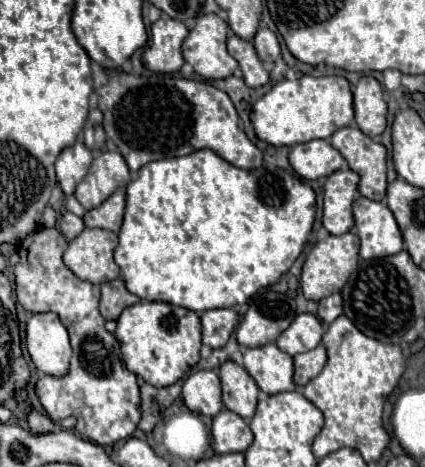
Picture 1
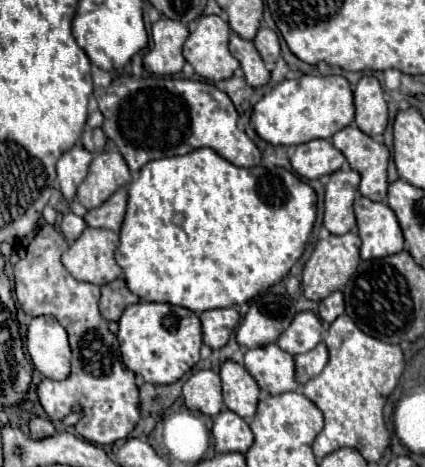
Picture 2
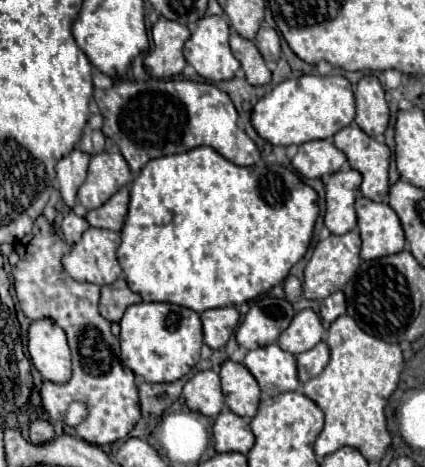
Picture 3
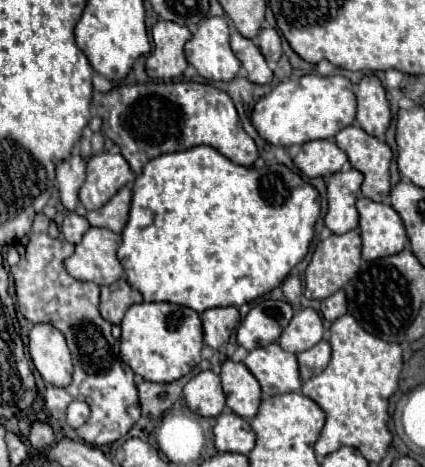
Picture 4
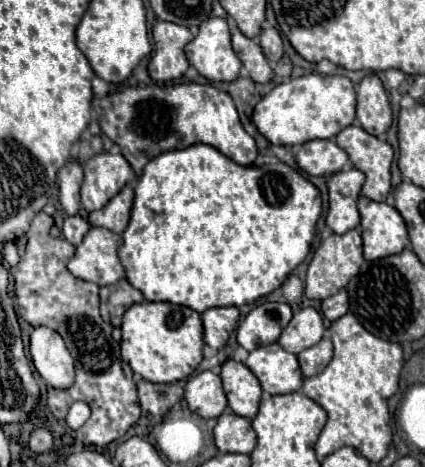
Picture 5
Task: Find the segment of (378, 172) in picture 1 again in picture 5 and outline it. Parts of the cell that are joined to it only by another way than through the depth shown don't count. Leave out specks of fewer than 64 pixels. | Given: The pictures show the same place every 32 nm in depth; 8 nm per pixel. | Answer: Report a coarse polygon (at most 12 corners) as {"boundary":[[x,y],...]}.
{"boundary":[[352,124],[336,136],[366,174],[362,194],[384,202],[394,150]]}

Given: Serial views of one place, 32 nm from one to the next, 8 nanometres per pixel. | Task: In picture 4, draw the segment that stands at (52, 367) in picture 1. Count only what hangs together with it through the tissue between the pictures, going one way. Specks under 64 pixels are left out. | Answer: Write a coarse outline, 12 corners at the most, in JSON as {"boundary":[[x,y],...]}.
{"boundary":[[36,324],[28,350],[46,384],[72,382],[72,358],[64,336]]}

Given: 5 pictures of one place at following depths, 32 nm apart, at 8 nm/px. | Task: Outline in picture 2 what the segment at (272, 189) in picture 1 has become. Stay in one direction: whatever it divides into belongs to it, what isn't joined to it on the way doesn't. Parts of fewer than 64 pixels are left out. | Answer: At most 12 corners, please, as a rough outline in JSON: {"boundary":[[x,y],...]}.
{"boundary":[[212,148],[148,162],[116,262],[146,302],[240,306],[316,192]]}

